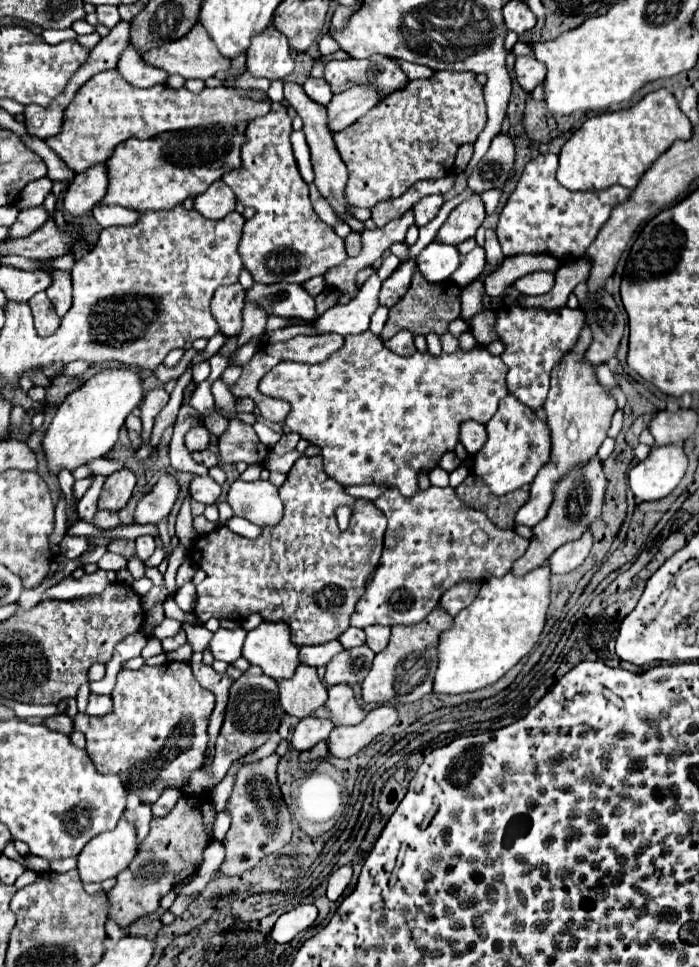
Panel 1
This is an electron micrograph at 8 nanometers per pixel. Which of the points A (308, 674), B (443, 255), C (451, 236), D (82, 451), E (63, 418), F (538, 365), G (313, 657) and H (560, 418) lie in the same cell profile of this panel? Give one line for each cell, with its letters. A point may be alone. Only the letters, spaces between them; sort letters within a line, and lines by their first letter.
A
B
C
D E
F
G
H

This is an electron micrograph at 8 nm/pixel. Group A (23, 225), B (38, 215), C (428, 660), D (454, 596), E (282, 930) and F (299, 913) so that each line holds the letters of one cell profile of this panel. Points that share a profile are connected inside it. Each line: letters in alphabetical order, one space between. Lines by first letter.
A B
C
D
E F

